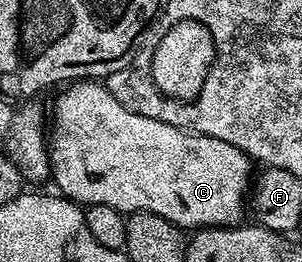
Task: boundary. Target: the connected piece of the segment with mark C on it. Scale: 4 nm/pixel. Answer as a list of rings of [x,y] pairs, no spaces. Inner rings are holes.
[[[97,79],[74,81],[61,91],[53,101],[51,124],[47,129],[49,172],[60,196],[82,207],[102,205],[115,207],[115,211],[126,215],[163,215],[163,219],[182,231],[242,224],[244,217],[241,216],[247,213],[247,194],[255,165],[239,147],[231,147],[231,143],[223,143],[223,139],[190,133],[188,129],[168,125],[159,119],[147,119],[147,115],[123,107],[123,103],[111,95],[108,84]]]

